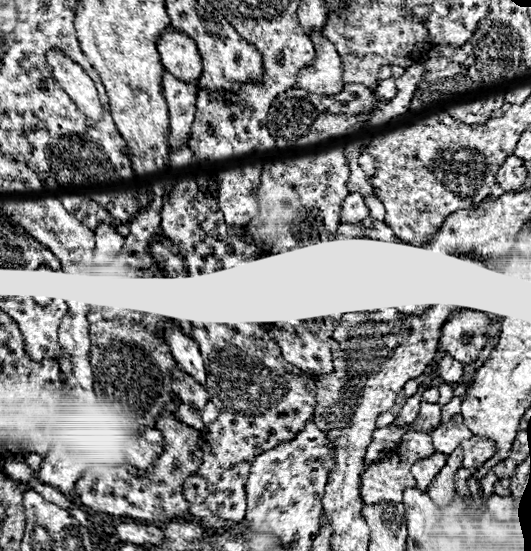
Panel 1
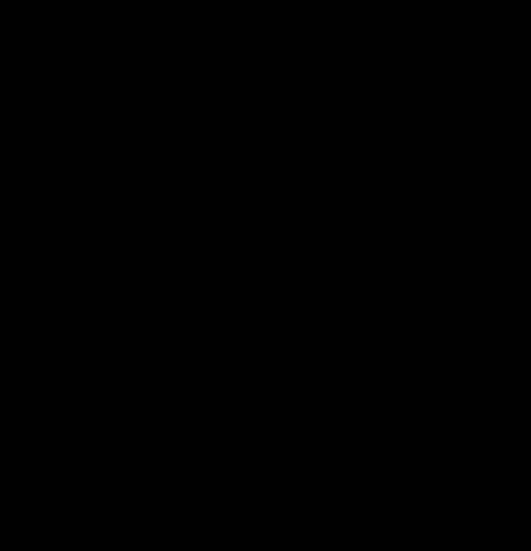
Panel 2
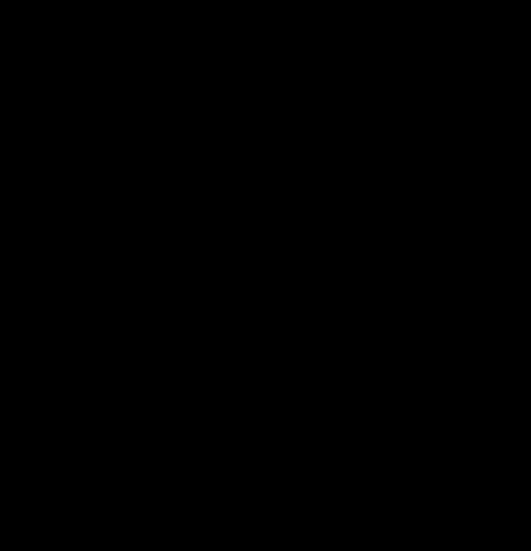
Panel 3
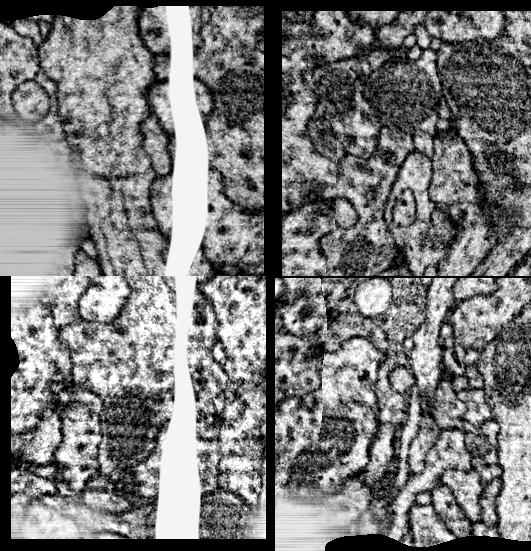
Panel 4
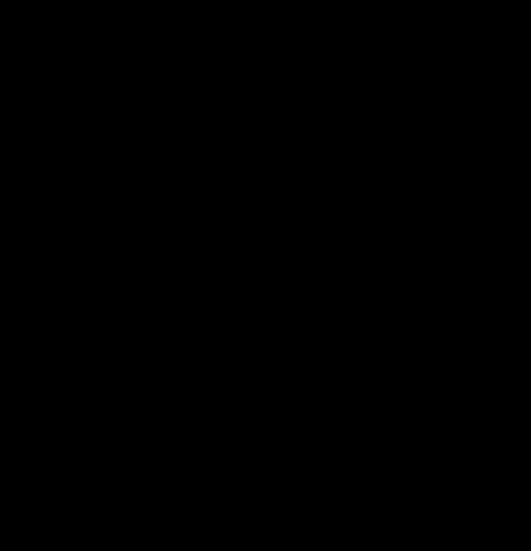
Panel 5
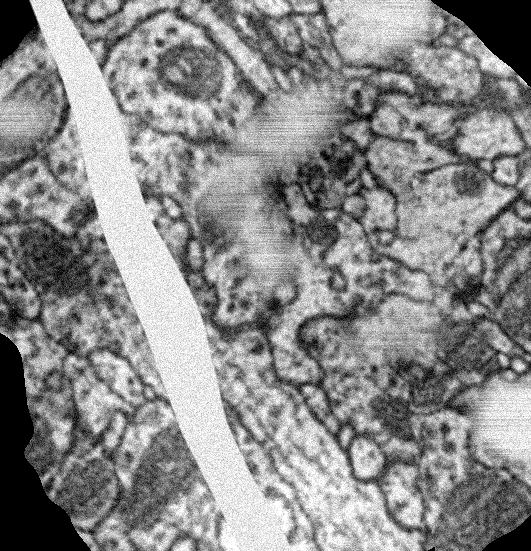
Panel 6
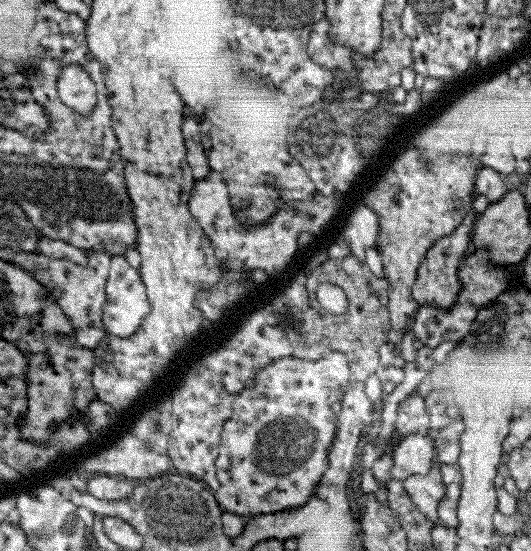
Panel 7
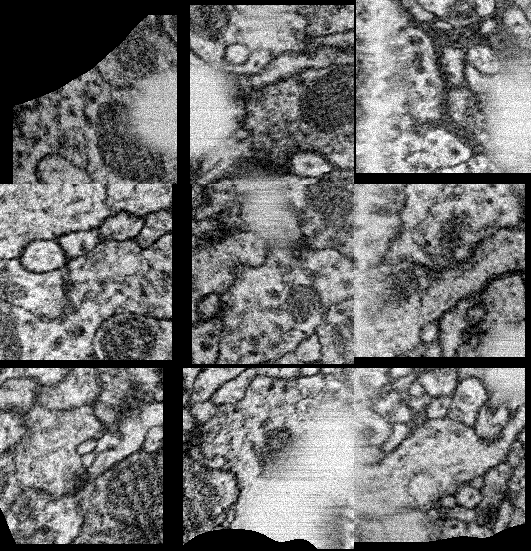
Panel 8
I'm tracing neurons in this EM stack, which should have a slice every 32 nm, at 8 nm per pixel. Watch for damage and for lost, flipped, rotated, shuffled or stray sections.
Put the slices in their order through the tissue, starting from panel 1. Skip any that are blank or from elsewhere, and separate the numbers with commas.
1, 8, 6, 7, 4

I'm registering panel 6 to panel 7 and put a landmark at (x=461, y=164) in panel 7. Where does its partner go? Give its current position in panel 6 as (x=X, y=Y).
(x=497, y=204)

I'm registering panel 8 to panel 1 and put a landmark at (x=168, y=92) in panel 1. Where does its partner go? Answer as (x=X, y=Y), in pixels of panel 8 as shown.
(x=69, y=235)

